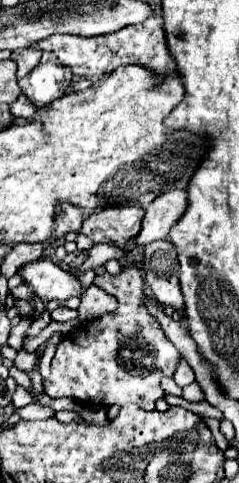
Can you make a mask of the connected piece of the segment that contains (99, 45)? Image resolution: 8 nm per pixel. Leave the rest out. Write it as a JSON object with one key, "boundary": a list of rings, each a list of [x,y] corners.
{"boundary":[[[135,24],[135,26],[125,26],[113,34],[101,34],[93,38],[53,34],[41,42],[33,42],[29,48],[53,52],[63,66],[69,66],[75,76],[83,78],[101,78],[103,74],[111,74],[117,66],[125,64],[139,64],[157,76],[169,76],[175,72],[175,62],[167,52],[165,34],[161,26],[145,30],[141,24]]]}

